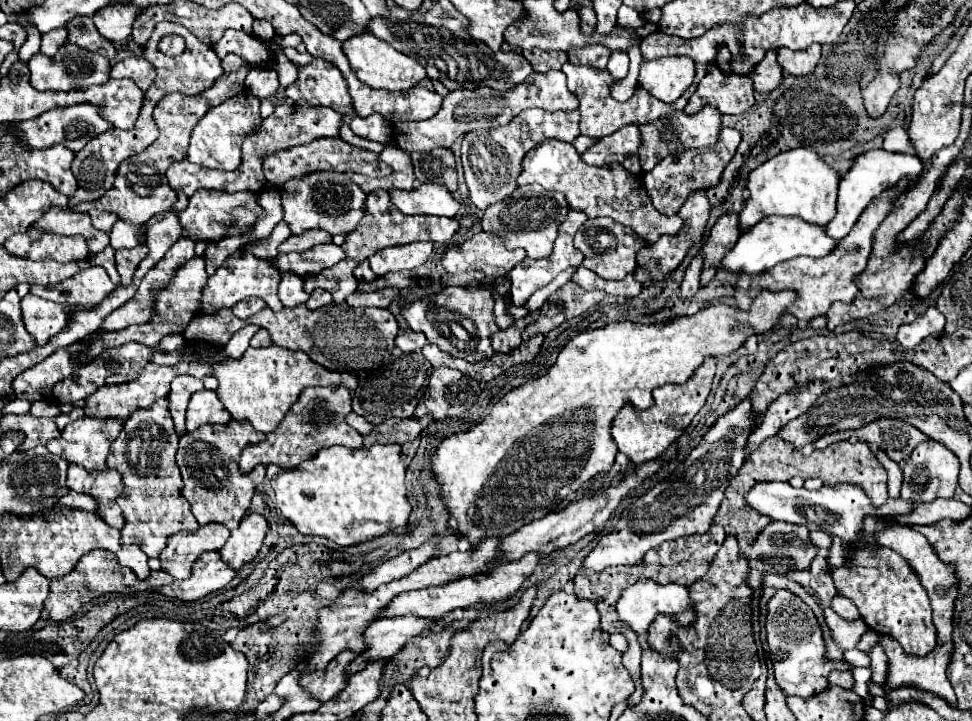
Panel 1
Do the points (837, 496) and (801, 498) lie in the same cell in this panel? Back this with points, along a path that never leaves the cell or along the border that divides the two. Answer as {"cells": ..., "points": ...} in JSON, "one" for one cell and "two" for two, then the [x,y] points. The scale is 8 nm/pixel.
{"cells":"one","points":[[818,500]]}

